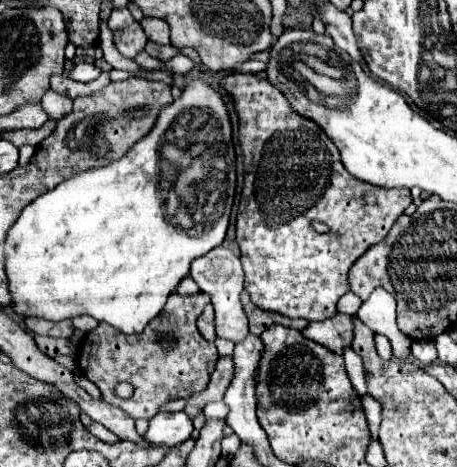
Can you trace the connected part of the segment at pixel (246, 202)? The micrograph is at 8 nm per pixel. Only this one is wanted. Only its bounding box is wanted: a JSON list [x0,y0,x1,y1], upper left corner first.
[220,72,412,320]

